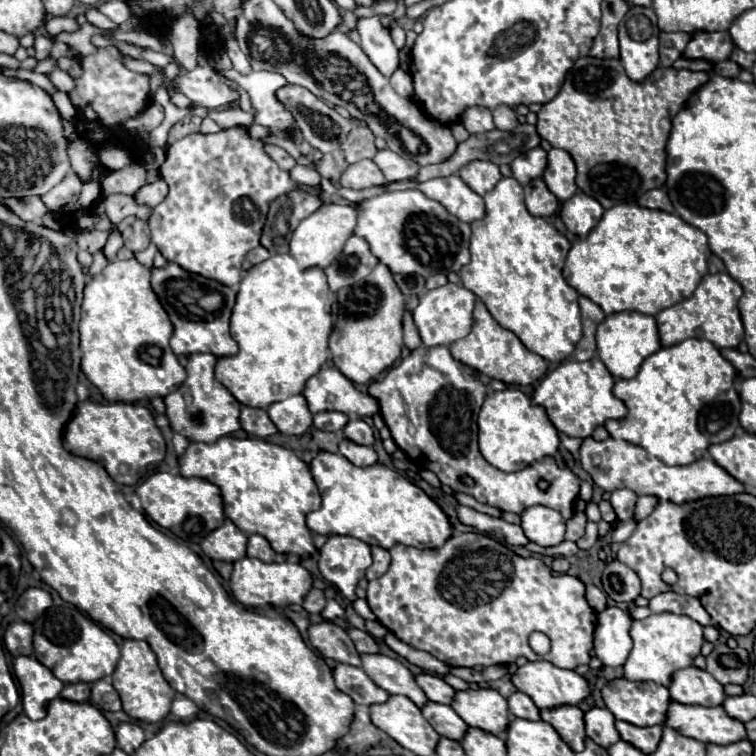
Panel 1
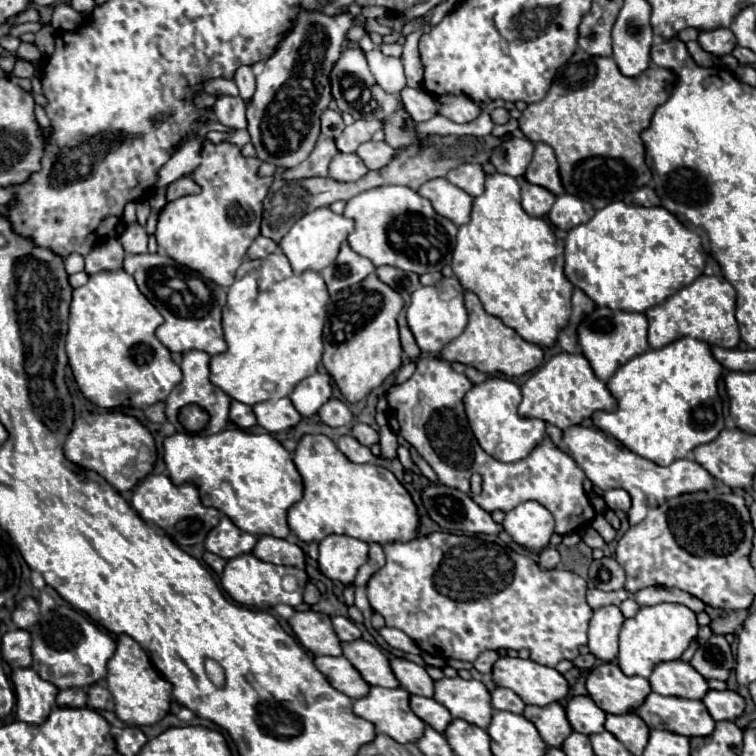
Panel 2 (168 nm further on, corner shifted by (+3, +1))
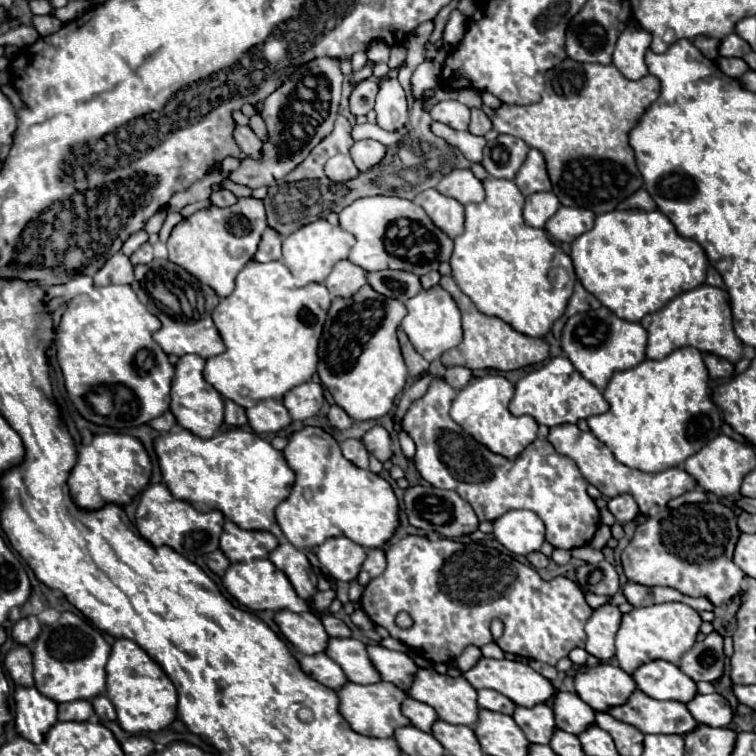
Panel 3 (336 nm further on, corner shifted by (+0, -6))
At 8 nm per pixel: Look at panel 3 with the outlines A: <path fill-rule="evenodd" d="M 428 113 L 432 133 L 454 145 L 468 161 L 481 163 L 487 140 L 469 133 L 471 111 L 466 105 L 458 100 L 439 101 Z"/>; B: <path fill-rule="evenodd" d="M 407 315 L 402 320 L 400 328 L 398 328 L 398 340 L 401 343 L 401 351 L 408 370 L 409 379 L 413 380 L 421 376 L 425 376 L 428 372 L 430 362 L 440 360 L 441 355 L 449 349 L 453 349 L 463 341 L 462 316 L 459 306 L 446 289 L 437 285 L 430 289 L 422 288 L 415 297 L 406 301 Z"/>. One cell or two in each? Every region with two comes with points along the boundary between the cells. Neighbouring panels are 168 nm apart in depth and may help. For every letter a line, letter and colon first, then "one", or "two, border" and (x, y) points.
A: two, border (431, 121), (433, 119), (439, 120), (457, 130), (467, 130)
B: two, border (400, 328), (405, 333), (412, 347), (430, 361)

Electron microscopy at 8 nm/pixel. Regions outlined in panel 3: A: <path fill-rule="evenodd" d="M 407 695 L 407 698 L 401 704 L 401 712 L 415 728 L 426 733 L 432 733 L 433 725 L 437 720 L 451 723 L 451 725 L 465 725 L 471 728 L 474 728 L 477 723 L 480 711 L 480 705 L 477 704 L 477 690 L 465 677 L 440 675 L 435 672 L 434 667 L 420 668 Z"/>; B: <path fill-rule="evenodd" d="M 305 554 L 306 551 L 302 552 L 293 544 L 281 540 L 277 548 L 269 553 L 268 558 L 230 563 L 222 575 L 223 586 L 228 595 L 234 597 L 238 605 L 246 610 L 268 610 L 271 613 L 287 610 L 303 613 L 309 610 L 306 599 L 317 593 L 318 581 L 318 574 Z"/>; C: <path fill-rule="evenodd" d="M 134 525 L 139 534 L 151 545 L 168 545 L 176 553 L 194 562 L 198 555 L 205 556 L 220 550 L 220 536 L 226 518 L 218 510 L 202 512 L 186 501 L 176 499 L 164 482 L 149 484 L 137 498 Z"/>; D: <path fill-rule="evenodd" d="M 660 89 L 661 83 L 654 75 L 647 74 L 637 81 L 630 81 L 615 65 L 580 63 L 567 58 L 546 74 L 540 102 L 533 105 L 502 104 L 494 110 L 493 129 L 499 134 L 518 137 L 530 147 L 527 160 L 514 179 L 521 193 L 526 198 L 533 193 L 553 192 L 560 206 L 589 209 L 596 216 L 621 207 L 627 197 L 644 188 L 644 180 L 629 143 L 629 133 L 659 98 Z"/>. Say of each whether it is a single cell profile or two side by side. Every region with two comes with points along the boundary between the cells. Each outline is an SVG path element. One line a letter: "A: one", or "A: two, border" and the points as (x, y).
A: two, border (407, 696), (428, 704), (436, 712), (439, 719)
B: two, border (268, 557), (287, 577), (294, 590), (305, 600)
C: one
D: two, border (530, 148), (536, 148), (544, 157), (552, 191)

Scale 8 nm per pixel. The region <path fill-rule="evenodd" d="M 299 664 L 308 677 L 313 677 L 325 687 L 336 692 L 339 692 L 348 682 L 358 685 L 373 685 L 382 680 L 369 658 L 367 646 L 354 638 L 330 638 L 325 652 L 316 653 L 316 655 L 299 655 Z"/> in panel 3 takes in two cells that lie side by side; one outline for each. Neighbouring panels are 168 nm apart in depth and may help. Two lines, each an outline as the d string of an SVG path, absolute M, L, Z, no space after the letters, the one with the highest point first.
M330 638L324 653L341 666L348 682L373 685L382 680L369 658L367 646L358 639Z
M324 652L316 653L316 655L299 655L299 664L308 677L313 677L333 691L339 692L343 685L348 683L341 666Z

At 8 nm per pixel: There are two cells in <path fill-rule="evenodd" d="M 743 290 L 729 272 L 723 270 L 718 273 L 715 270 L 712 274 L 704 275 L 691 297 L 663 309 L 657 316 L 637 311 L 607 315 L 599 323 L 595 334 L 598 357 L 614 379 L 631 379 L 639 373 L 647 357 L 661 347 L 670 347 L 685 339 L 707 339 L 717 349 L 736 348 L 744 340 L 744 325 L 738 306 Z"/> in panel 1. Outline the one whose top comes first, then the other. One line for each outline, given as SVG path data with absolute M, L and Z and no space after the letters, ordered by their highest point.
M724 270L704 275L691 297L655 316L662 347L670 347L689 338L700 338L707 339L717 349L736 348L744 340L744 325L738 306L743 290L739 282Z
M622 311L607 315L595 334L599 359L614 379L631 379L639 373L643 361L662 347L655 316Z

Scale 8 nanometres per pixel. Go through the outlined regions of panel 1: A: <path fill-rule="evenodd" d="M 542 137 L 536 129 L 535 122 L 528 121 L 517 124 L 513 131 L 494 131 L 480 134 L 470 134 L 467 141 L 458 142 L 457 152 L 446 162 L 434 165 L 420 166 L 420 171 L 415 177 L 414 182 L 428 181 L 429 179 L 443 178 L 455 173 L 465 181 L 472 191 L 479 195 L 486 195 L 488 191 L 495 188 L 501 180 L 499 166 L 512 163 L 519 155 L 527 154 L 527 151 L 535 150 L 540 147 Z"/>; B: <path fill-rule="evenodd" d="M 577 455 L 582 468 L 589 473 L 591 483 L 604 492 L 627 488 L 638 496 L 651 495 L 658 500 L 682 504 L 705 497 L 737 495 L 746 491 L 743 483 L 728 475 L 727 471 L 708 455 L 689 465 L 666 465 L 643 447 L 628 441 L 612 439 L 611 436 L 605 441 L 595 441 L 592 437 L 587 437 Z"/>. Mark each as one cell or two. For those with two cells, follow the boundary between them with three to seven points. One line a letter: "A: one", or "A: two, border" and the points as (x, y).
A: two, border (498, 166), (494, 162), (485, 159), (475, 159), (467, 162), (458, 172)
B: one

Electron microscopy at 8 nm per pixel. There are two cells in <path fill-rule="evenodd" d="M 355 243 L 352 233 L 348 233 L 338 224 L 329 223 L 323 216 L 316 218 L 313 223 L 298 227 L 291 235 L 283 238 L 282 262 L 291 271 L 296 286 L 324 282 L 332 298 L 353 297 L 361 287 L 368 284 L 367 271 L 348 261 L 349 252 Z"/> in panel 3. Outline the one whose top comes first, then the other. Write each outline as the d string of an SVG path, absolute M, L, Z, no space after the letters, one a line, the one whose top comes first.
M323 216L316 218L313 223L298 227L291 235L283 238L282 262L291 271L296 286L304 287L308 283L325 282L325 278L331 274L335 264L348 259L349 252L355 243L352 233L348 233L338 224L329 223Z
M344 259L335 264L331 274L325 278L324 285L327 287L332 298L353 297L361 287L368 284L367 271L354 265L348 259Z

